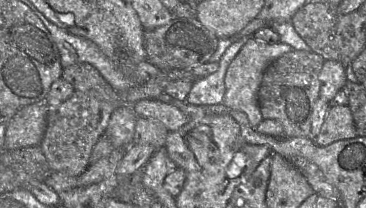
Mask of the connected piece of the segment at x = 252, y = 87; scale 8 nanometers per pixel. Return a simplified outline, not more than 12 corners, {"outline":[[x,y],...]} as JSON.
{"outline":[[250,37],[225,74],[223,104],[263,120],[258,91],[266,68],[294,50]]}

